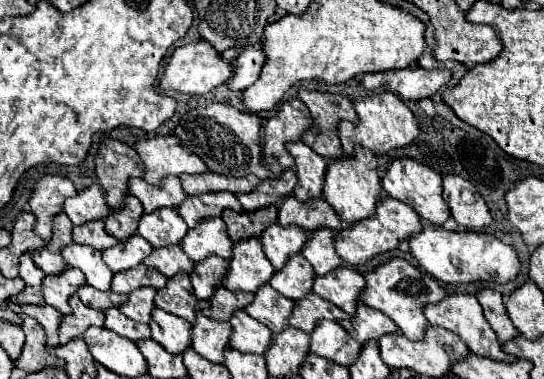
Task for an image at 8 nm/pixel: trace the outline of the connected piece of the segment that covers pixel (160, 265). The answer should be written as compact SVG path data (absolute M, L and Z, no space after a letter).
M173 244L173 246L163 246L163 248L153 248L153 252L143 260L147 266L157 268L161 274L171 278L177 272L191 272L193 262L185 256L185 252Z

